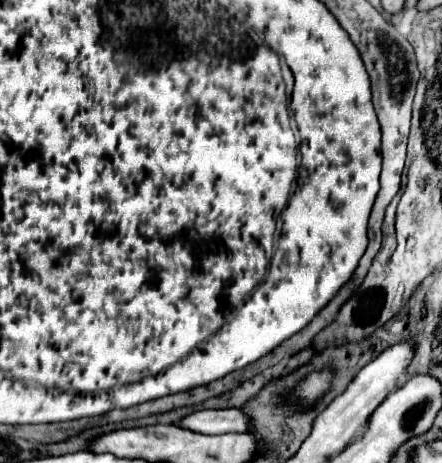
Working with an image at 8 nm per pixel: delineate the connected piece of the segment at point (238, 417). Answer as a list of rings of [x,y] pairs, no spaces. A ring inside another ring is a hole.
[[[235,408],[229,410],[199,410],[187,414],[177,422],[177,426],[199,432],[199,434],[227,434],[227,432],[247,432],[249,418]]]

